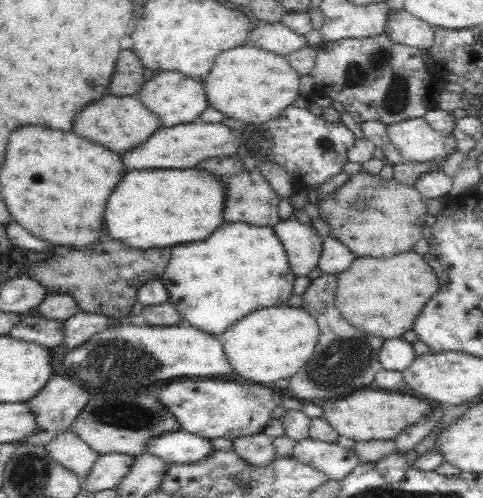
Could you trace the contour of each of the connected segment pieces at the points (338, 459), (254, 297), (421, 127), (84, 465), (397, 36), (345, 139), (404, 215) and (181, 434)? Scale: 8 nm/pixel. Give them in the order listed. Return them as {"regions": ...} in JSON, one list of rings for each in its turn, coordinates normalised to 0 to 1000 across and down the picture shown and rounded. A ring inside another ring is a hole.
{"regions":[[[[638,878],[611,888],[605,916],[669,948],[677,964],[712,964],[747,930],[735,902]]],[[[462,446],[439,466],[439,474],[406,490],[356,496],[354,522],[331,560],[344,572],[350,604],[364,616],[381,647],[418,667],[449,675],[468,667],[516,627],[592,610],[607,592],[611,558],[588,492],[571,474],[565,456]]],[[[878,235],[803,251],[801,265],[836,325],[882,327],[921,309],[921,275],[901,265]]],[[[155,867],[124,869],[93,892],[99,912],[124,936],[155,948],[172,966],[205,910],[190,904]]],[[[812,22],[793,64],[824,88],[884,98],[899,84],[899,52],[853,32],[847,24]]],[[[609,211],[588,217],[565,241],[534,251],[534,263],[551,263],[551,269],[565,273],[565,293],[551,319],[588,335],[611,361],[615,380],[631,378],[638,384],[663,378],[687,353],[712,345],[710,333],[720,325],[720,301],[739,285],[729,261],[710,245],[685,249],[638,219]]],[[[747,339],[720,365],[712,365],[708,376],[660,404],[656,416],[663,418],[660,438],[683,456],[683,474],[704,482],[720,504],[729,504],[737,516],[793,518],[851,504],[857,490],[876,482],[878,438],[888,430],[882,412],[882,402],[859,376],[830,369],[816,359],[793,361],[785,349],[762,349]]],[[[369,861],[315,878],[304,888],[304,908],[348,930],[393,932],[441,914],[435,882]]]]}

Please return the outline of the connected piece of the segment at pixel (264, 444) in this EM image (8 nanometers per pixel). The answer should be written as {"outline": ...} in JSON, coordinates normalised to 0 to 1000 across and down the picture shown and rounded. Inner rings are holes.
{"outline":[[[547,867],[499,876],[478,884],[480,904],[489,906],[511,930],[542,936],[576,918],[561,890],[561,878]]]}

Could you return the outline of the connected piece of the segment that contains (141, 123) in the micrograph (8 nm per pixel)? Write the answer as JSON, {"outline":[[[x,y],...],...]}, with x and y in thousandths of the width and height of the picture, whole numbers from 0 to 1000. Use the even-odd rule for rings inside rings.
{"outline":[[[224,185],[203,201],[182,207],[157,233],[149,263],[188,285],[213,291],[217,297],[240,305],[244,311],[273,305],[277,297],[294,293],[315,269],[335,257],[335,249],[306,215],[300,215],[282,193],[244,193]]]}

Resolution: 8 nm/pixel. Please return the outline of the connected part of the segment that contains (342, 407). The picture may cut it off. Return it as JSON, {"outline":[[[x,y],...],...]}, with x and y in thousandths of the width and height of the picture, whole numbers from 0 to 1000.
{"outline":[[[754,779],[704,803],[675,803],[667,811],[669,839],[712,880],[729,880],[735,888],[764,884],[812,884],[845,853],[857,851],[878,833],[896,825],[894,807],[857,793],[826,791],[822,785]]]}

